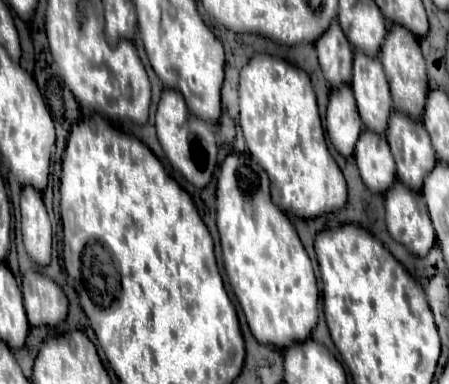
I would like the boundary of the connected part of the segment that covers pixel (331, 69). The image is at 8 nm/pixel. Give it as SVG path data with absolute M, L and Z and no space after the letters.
M338 20L332 22L328 32L324 32L316 40L316 52L318 52L318 64L320 70L328 82L328 86L340 88L348 86L352 78L352 58L354 50L350 42L344 38L344 32L340 30Z

